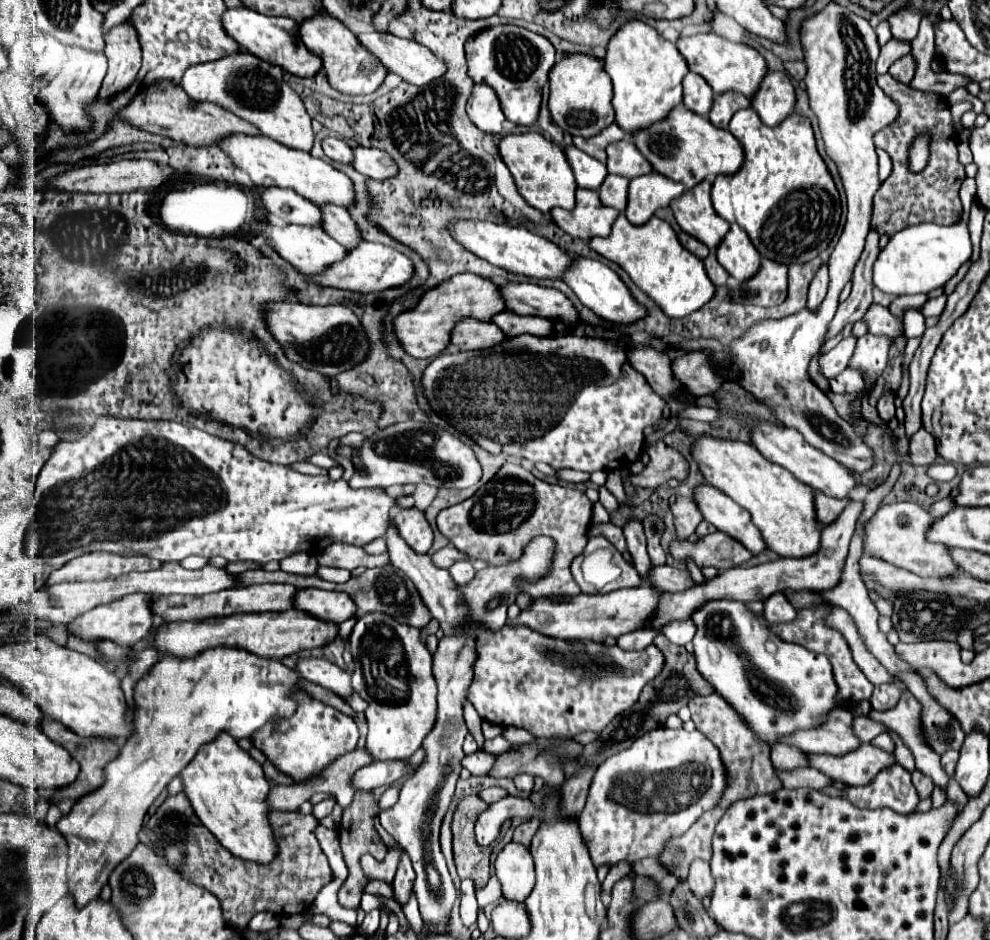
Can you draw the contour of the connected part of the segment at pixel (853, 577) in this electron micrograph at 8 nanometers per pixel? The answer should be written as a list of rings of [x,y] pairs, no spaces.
[[[853,535],[851,545],[849,545],[849,555],[847,555],[847,559],[845,559],[845,567],[843,567],[843,571],[841,571],[839,583],[837,583],[835,587],[831,587],[831,589],[821,591],[821,595],[823,595],[827,601],[831,601],[831,603],[835,603],[835,605],[847,609],[847,613],[853,617],[853,621],[855,621],[855,625],[857,625],[857,629],[859,629],[859,633],[861,633],[861,639],[865,641],[865,647],[869,647],[869,653],[873,653],[873,657],[877,657],[877,659],[881,661],[881,665],[887,667],[889,675],[895,677],[895,675],[901,673],[901,671],[911,671],[911,667],[909,667],[907,663],[903,663],[901,659],[897,659],[893,645],[887,643],[885,635],[883,635],[883,633],[879,631],[879,627],[877,627],[877,617],[879,617],[879,613],[877,613],[873,601],[869,599],[869,593],[867,593],[865,585],[861,583],[861,577],[859,577],[859,571],[857,571],[857,561],[859,561],[861,555],[863,555],[863,545],[861,545],[861,541],[859,541],[859,535]]]

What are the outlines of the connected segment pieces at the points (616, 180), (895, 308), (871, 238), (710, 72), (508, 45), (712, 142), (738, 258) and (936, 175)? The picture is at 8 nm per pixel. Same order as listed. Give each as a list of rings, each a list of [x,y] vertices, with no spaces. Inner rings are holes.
[[[607,175],[607,179],[599,187],[599,197],[603,205],[623,211],[627,207],[627,189],[629,189],[629,181],[625,177]]]
[[[901,295],[901,297],[897,297],[897,299],[891,301],[889,311],[891,311],[897,319],[903,321],[905,311],[909,311],[909,309],[921,309],[921,305],[923,305],[927,299],[929,299],[927,295],[913,295],[913,297],[903,297],[903,295]]]
[[[875,229],[869,231],[867,235],[867,243],[865,249],[861,253],[861,259],[855,265],[855,273],[853,273],[853,291],[847,297],[847,301],[843,301],[831,321],[827,339],[835,337],[847,323],[855,323],[863,317],[863,313],[867,311],[867,307],[873,301],[873,283],[871,283],[871,267],[875,263],[879,255],[879,233]]]
[[[697,33],[691,37],[679,37],[677,39],[677,49],[681,51],[681,55],[685,57],[689,69],[697,75],[701,75],[713,89],[715,95],[721,95],[725,91],[737,91],[743,93],[745,97],[753,97],[753,93],[757,93],[763,77],[767,75],[767,63],[765,59],[749,45],[745,43],[733,43],[727,41],[715,33]]]
[[[495,25],[483,29],[465,43],[469,77],[475,83],[493,87],[505,117],[523,127],[533,127],[539,119],[541,87],[555,65],[555,55],[555,47],[543,35],[515,25]]]
[[[677,105],[665,121],[635,133],[633,143],[657,173],[683,183],[685,189],[693,189],[709,175],[735,175],[743,165],[743,147],[733,133],[717,129],[707,117],[701,117],[683,105]]]
[[[731,225],[727,237],[717,247],[717,259],[737,281],[749,281],[749,277],[761,269],[759,253],[753,249],[753,243],[737,225]]]
[[[889,73],[879,75],[877,85],[883,89],[883,93],[889,99],[897,103],[901,113],[897,121],[893,121],[893,125],[887,125],[873,137],[875,147],[881,147],[883,151],[889,153],[893,161],[893,171],[889,179],[881,183],[879,191],[875,193],[871,225],[879,233],[887,233],[887,235],[895,235],[901,229],[919,223],[953,225],[957,217],[963,213],[959,201],[959,187],[965,179],[965,169],[957,161],[957,135],[951,125],[949,103],[941,99],[941,95],[937,93],[925,93],[925,91],[911,89],[909,85],[901,85],[901,81],[893,79]],[[921,133],[931,135],[929,161],[923,171],[913,173],[909,169],[909,149]]]

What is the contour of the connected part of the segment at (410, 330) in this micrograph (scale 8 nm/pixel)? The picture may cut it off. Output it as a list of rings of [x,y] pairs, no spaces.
[[[461,273],[425,291],[413,309],[405,309],[399,315],[395,315],[393,319],[395,337],[407,355],[417,359],[429,359],[439,355],[445,349],[455,321],[463,317],[475,317],[477,321],[491,321],[491,317],[501,313],[503,309],[505,303],[501,299],[499,287],[491,279],[473,273]]]

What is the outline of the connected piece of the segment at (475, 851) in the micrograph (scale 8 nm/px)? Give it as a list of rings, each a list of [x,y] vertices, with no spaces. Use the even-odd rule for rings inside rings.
[[[477,795],[465,797],[453,815],[453,855],[457,873],[461,879],[471,879],[477,889],[483,889],[489,881],[489,847],[477,845],[473,827],[479,813],[487,805]]]

